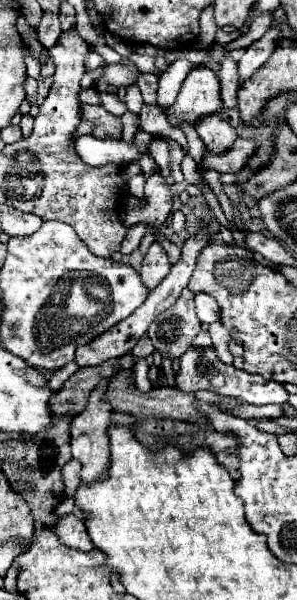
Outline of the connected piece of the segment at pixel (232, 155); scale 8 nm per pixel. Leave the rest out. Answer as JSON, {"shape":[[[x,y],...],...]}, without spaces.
{"shape":[[[238,138],[226,152],[212,154],[210,150],[206,150],[202,160],[198,162],[198,174],[202,170],[216,170],[218,174],[238,172],[246,164],[246,160],[254,152],[254,148],[256,148],[256,144],[252,140]]]}

